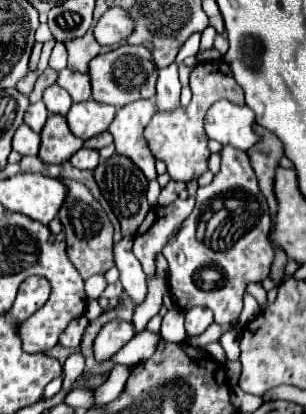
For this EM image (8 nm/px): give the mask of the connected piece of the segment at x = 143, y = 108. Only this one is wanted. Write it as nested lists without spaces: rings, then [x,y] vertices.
[[[136,100],[124,108],[120,108],[110,124],[110,134],[114,136],[116,152],[128,156],[148,180],[156,178],[156,168],[154,162],[156,158],[152,156],[142,132],[146,124],[152,120],[156,108],[150,100]]]

